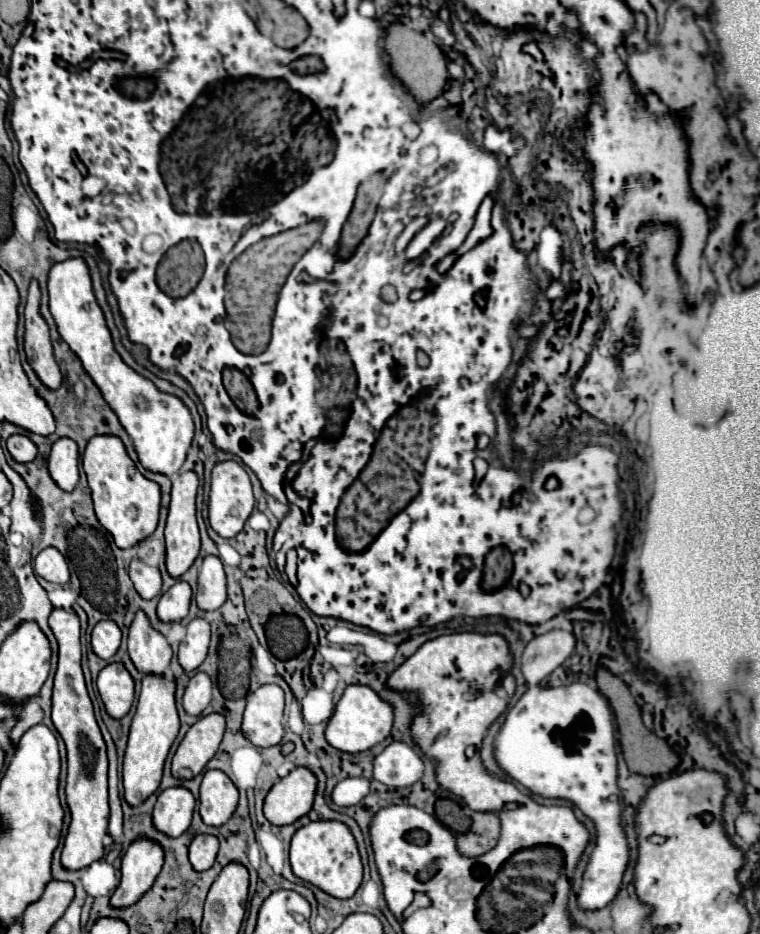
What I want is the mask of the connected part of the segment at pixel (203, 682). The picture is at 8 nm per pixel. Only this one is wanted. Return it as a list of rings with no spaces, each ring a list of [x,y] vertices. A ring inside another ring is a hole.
[[[200,671],[186,685],[186,693],[182,697],[184,709],[190,715],[200,715],[208,707],[210,699],[212,699],[212,681],[210,681],[210,677],[206,673]]]

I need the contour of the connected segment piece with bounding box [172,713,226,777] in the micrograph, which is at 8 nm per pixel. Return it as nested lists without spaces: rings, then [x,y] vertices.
[[[210,713],[200,717],[182,739],[176,755],[172,759],[172,773],[178,775],[178,769],[190,769],[192,775],[198,775],[206,763],[216,755],[222,737],[226,731],[226,717],[220,713]]]

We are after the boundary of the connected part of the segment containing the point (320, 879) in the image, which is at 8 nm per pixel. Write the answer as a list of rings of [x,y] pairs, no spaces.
[[[312,821],[300,827],[292,837],[290,863],[296,877],[324,889],[338,899],[352,897],[362,883],[364,865],[358,851],[358,843],[350,827],[342,821]]]

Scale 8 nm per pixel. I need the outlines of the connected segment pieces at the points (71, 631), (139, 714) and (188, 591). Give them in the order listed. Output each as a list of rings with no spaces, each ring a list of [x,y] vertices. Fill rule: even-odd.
[[[54,609],[50,627],[58,639],[58,671],[54,677],[52,695],[52,721],[62,735],[68,749],[68,777],[66,801],[72,811],[72,823],[62,849],[62,865],[66,869],[82,869],[104,857],[104,837],[108,835],[108,757],[106,743],[94,717],[92,699],[86,689],[82,673],[82,647],[80,647],[80,619],[70,609]]]
[[[144,675],[142,691],[138,697],[136,715],[130,725],[128,749],[124,757],[124,799],[136,807],[146,801],[160,785],[164,761],[180,731],[180,717],[176,709],[176,679],[166,675]],[[134,761],[134,763],[132,763]]]
[[[178,581],[160,597],[158,617],[162,621],[182,621],[188,615],[190,603],[192,603],[192,587],[186,581]]]

